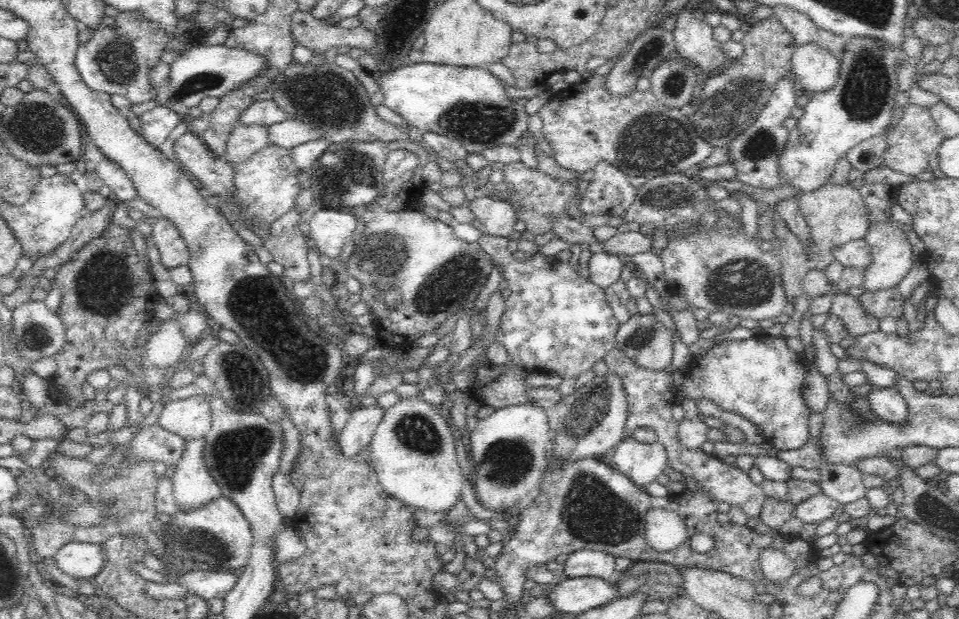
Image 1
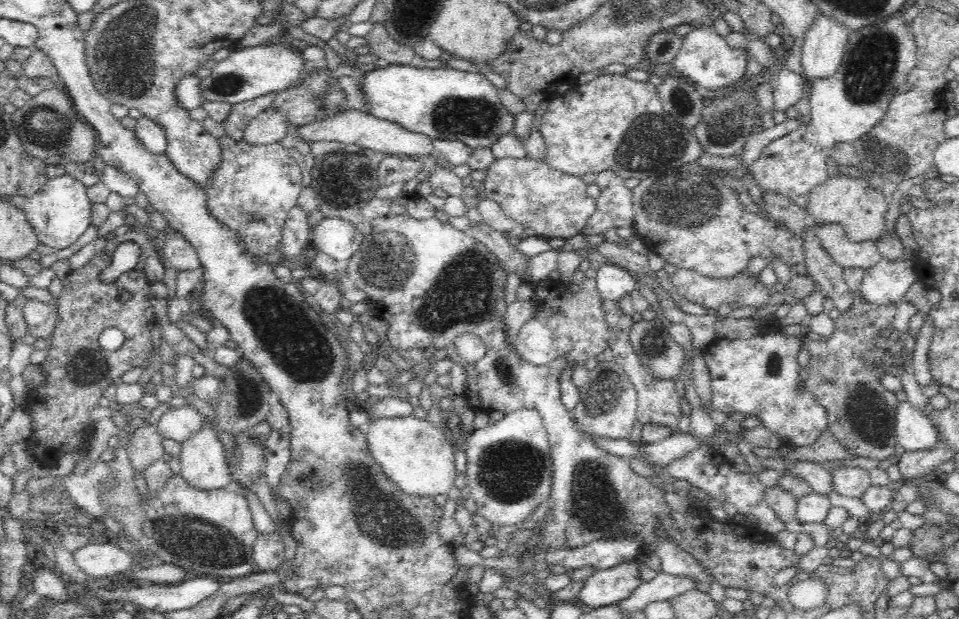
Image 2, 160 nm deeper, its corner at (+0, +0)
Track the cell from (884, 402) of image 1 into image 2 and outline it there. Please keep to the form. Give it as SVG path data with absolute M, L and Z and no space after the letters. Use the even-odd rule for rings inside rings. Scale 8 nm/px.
M908 401L899 402L895 414L895 442L905 452L930 450L938 444L939 436L932 421Z

